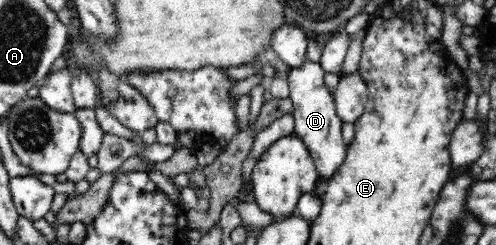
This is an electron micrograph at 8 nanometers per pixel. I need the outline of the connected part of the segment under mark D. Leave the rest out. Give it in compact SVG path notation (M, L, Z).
M307 60L301 67L288 73L289 98L293 101L294 129L307 146L315 161L319 177L328 179L342 165L346 157L346 145L342 139L342 123L336 111L333 95L324 82L325 70L319 62Z

